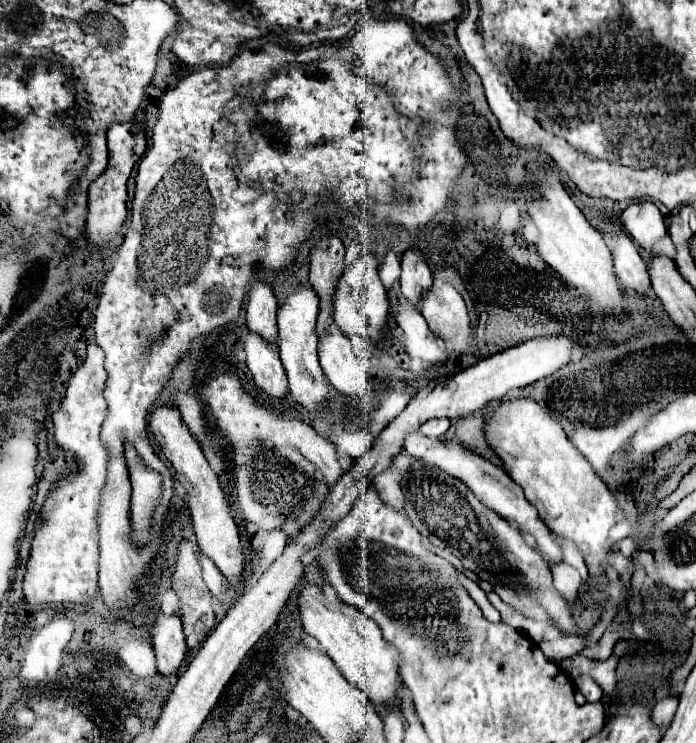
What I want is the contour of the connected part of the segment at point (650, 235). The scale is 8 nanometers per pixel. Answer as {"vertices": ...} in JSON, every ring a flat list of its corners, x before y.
{"vertices":[[649,201,629,205,621,213,619,223,621,223,623,231,627,235,631,235,631,239,635,243,639,243,645,251,651,251,653,243,657,239,661,239,663,235,667,235,667,227,663,223,663,217,661,217,659,209]]}

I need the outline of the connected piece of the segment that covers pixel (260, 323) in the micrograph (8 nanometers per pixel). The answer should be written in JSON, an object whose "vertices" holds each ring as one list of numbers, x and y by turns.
{"vertices":[[257,281,251,287,245,311,249,331,265,337,269,343,277,343,277,301,269,285]]}

